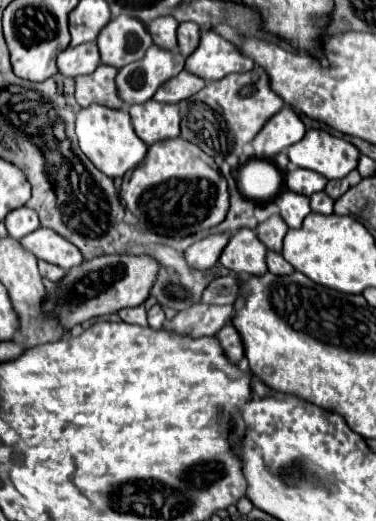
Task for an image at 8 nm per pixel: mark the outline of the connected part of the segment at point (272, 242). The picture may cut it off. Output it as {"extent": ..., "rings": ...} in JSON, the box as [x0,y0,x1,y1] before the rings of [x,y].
{"extent":[257,216,287,252],"rings":[[[271,216],[269,220],[257,226],[257,238],[267,246],[267,250],[273,252],[281,252],[285,232],[287,232],[287,224],[281,220],[281,216]]]}

